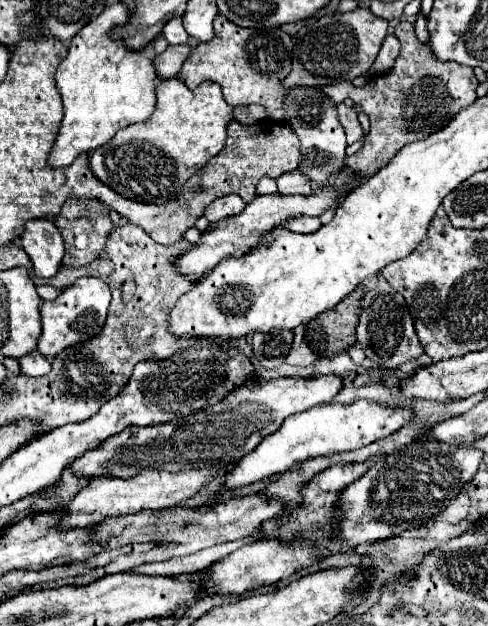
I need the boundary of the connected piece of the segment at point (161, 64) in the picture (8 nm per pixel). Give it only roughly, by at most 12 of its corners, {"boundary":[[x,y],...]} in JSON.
{"boundary":[[169,46],[153,58],[159,78],[179,74],[183,60],[195,46]]}

